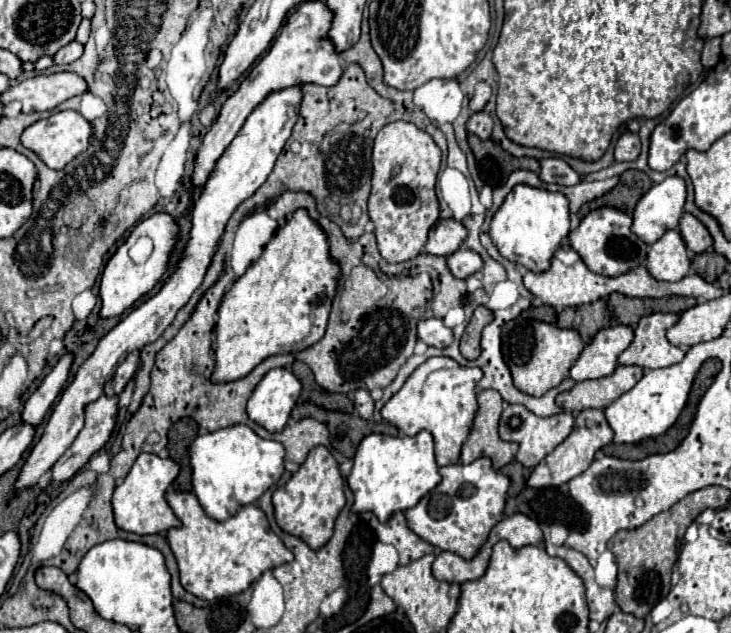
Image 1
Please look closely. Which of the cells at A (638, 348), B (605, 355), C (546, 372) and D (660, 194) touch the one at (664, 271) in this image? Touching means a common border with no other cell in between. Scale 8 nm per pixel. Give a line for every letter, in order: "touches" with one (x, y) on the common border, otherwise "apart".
A: apart
B: apart
C: apart
D: touches (662, 235)

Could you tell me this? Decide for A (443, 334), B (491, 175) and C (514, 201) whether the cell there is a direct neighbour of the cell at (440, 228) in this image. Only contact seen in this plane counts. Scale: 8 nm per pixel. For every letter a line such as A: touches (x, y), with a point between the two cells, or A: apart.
A: apart
B: apart
C: apart

